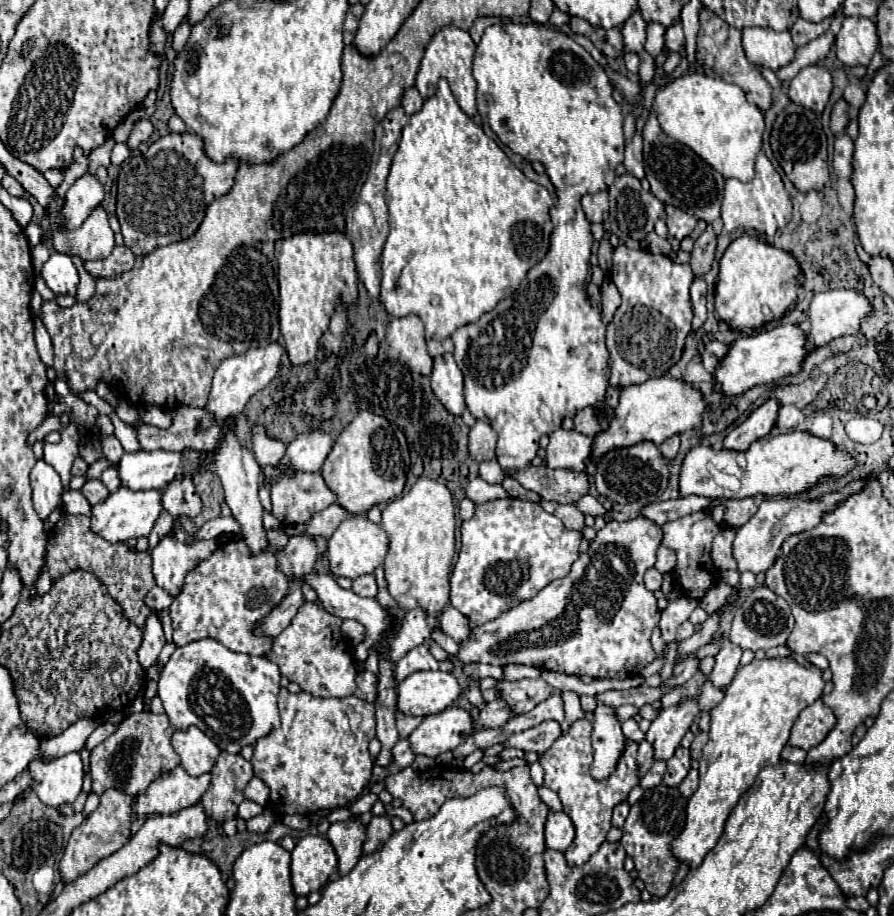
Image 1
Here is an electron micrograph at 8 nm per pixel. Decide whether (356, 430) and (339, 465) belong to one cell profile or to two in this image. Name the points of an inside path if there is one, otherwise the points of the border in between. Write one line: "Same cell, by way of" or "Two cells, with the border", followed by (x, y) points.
Same cell, by way of (342, 465)

